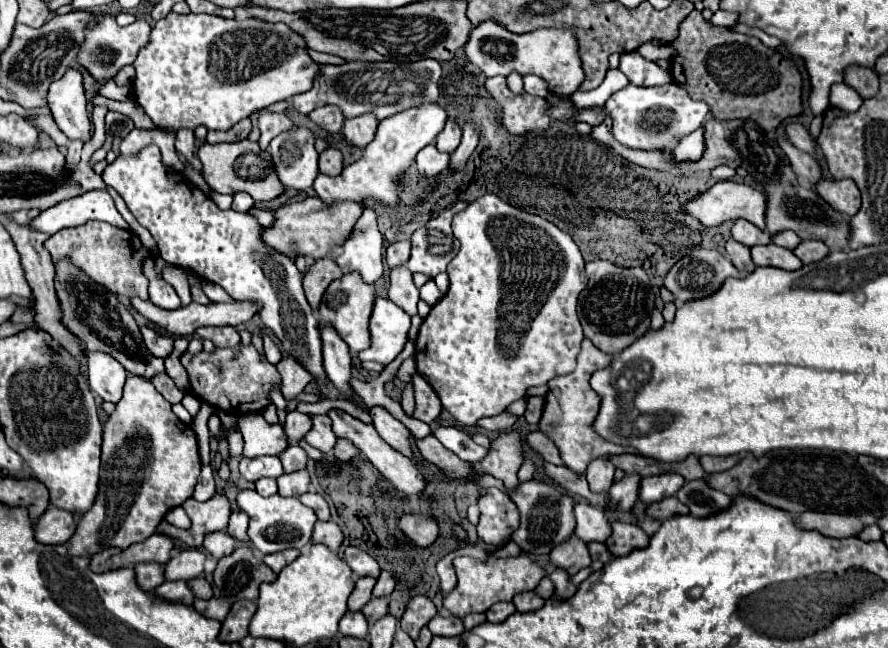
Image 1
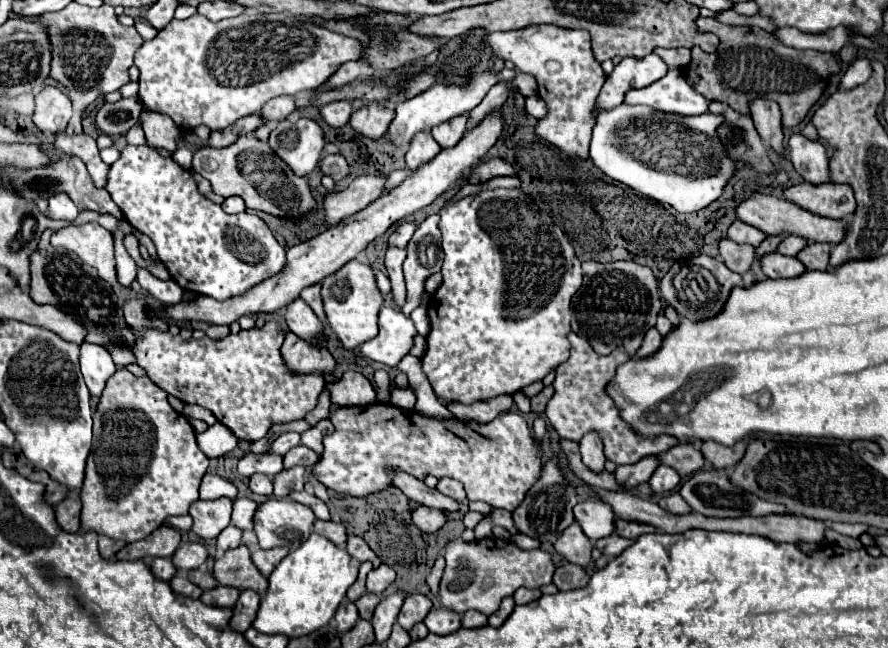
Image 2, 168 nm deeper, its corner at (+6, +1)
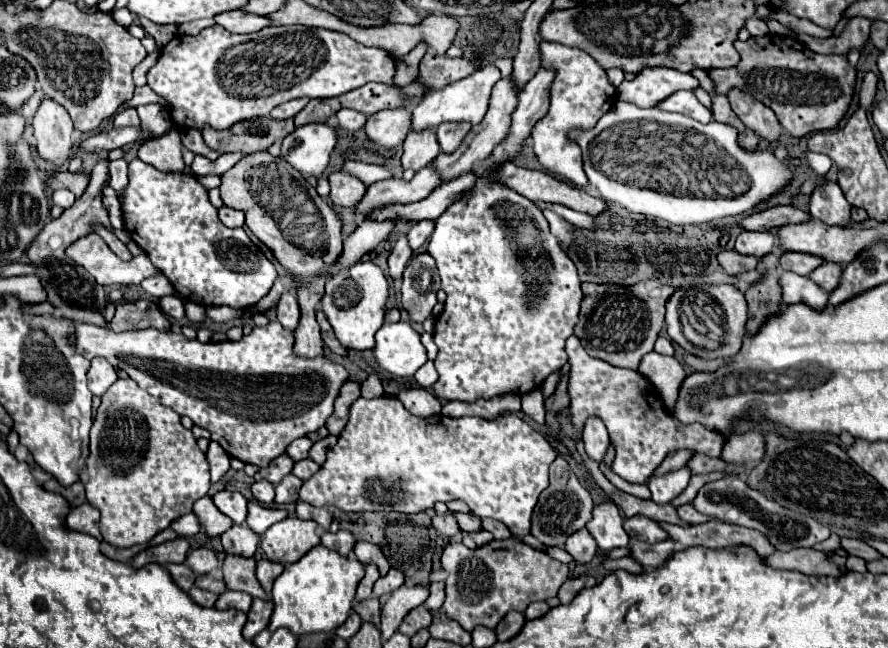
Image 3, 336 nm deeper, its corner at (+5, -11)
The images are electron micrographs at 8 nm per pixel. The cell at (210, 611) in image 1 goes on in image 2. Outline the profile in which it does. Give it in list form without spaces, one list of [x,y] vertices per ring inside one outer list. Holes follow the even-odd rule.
[[[218,585],[216,589],[210,589],[210,591],[204,591],[200,601],[206,603],[206,605],[218,605],[218,607],[232,607],[236,601],[238,601],[238,595],[240,591],[234,591],[234,587],[224,587],[224,585]]]

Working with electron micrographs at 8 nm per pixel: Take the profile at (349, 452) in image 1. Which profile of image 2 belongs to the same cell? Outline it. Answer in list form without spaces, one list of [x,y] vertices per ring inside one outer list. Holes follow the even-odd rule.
[[[376,401],[362,407],[340,407],[332,413],[330,421],[334,423],[334,433],[330,437],[324,437],[324,453],[320,461],[310,469],[310,473],[328,489],[350,497],[366,497],[370,493],[384,491],[392,487],[388,473],[404,471],[420,481],[424,481],[428,475],[434,475],[436,479],[456,479],[464,485],[468,501],[484,501],[496,509],[514,511],[542,473],[542,447],[534,441],[526,419],[516,411],[506,411],[490,423],[478,423],[462,421],[456,417],[424,417],[414,409],[400,409],[392,403]]]

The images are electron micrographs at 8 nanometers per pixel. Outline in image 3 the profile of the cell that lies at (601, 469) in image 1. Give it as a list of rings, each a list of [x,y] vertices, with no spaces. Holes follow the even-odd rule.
[[[591,419],[587,421],[583,433],[581,433],[585,451],[589,455],[589,459],[601,463],[605,457],[605,451],[609,447],[609,437],[607,437],[607,429],[599,419]]]

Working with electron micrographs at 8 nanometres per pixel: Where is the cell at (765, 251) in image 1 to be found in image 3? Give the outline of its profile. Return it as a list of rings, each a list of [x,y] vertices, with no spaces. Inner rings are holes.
[[[783,271],[779,285],[785,303],[805,303],[815,309],[823,309],[827,305],[829,295],[823,289],[819,289],[819,285],[815,285],[809,277]]]

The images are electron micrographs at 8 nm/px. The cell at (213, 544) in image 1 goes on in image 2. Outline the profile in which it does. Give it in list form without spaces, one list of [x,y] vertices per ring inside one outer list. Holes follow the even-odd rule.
[[[228,525],[220,535],[218,535],[218,543],[216,549],[218,551],[228,551],[228,549],[236,549],[242,543],[242,531],[234,525]]]

